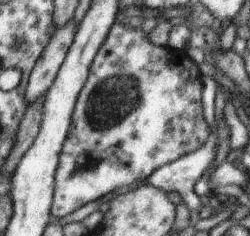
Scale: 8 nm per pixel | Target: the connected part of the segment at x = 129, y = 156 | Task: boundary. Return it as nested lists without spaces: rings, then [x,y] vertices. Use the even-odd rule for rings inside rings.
[[[122,22],[112,26],[91,65],[87,84],[75,103],[71,132],[64,141],[55,174],[52,218],[64,218],[78,208],[88,206],[88,202],[100,202],[100,198],[116,194],[116,190],[134,188],[161,166],[176,162],[201,148],[208,138],[208,126],[202,114],[200,73],[184,50],[150,43],[142,26],[131,27]]]

